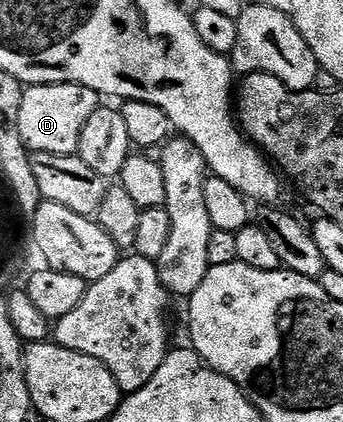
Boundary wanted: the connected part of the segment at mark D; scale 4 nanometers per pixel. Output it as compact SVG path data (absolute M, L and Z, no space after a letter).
M31 85L21 94L17 130L30 154L74 156L83 123L99 107L99 95L82 85Z

